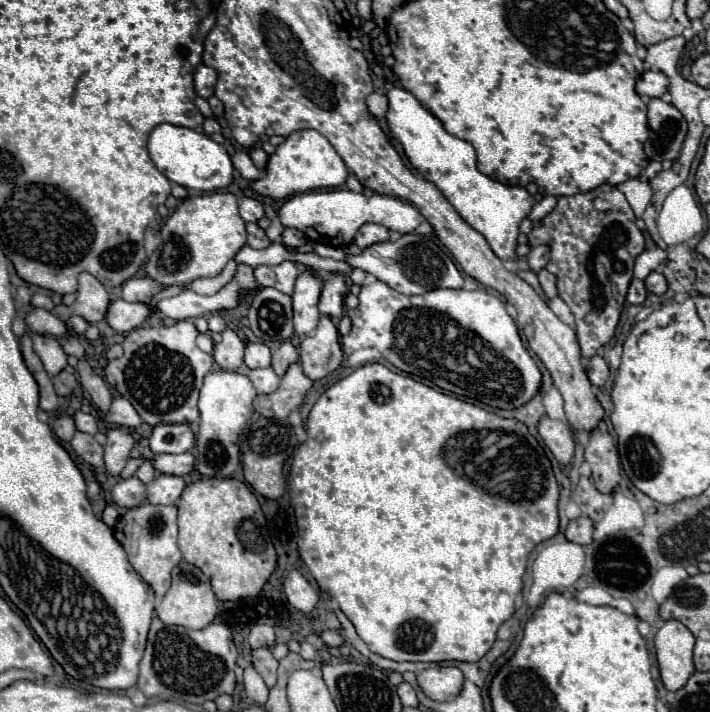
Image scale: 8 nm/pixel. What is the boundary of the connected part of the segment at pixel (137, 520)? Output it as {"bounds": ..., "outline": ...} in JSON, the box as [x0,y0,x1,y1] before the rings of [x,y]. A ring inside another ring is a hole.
{"bounds":[114,503,182,601],"outline":[[[144,503],[144,507],[128,509],[114,527],[114,537],[120,541],[124,551],[128,553],[128,561],[134,571],[154,589],[156,601],[160,601],[170,589],[170,571],[178,561],[182,561],[182,553],[176,545],[178,527],[176,527],[176,505],[152,505]]]}

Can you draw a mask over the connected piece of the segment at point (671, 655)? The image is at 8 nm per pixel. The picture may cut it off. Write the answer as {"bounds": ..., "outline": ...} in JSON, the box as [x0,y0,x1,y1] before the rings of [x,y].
{"bounds":[654,619,694,691],"outline":[[[668,619],[658,629],[654,645],[664,687],[668,691],[682,689],[682,685],[686,685],[688,677],[694,673],[694,635],[680,621]]]}

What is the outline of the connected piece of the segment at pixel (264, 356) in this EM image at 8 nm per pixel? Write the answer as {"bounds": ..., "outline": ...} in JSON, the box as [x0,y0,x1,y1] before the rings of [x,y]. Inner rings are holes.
{"bounds":[244,343,270,369],"outline":[[[250,343],[246,347],[246,357],[244,363],[250,369],[258,369],[258,367],[270,367],[270,347],[266,343]]]}

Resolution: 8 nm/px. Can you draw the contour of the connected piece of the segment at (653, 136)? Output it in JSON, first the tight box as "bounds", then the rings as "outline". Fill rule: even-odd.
{"bounds":[644,99,688,161],"outline":[[[650,99],[648,127],[650,137],[644,143],[646,157],[650,161],[674,161],[680,155],[688,129],[682,113],[662,99]]]}

